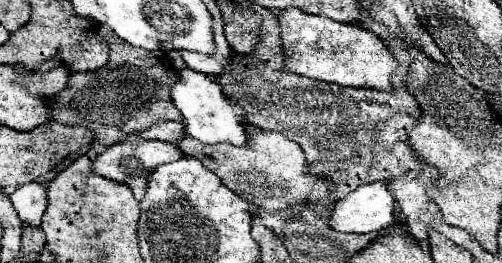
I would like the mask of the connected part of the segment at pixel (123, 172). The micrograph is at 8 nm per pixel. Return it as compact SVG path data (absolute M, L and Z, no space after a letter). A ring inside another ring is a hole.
M129 136L127 140L117 142L113 146L107 146L105 152L97 154L93 164L91 164L91 172L97 174L97 176L115 180L115 182L123 182L133 192L133 196L137 200L141 200L145 190L147 190L147 178L149 178L151 170L155 166L167 164L167 162L175 162L179 158L183 158L183 152L179 152L179 148L175 144L159 142L159 140L143 140L143 138Z

